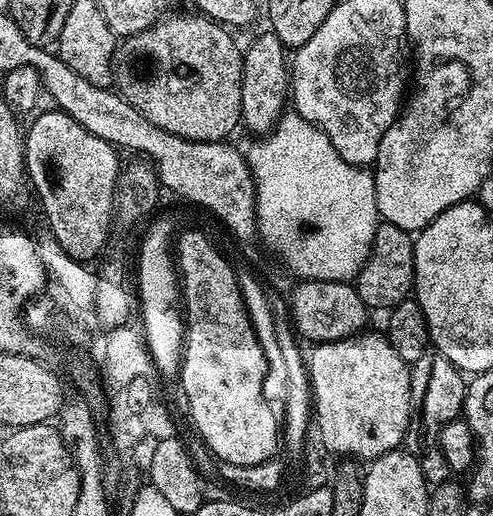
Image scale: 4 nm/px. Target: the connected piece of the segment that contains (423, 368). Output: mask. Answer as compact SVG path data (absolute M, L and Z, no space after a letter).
M428 351L411 365L411 422L406 440L409 445L411 441L410 448L415 451L423 445L423 453L418 454L419 466L423 469L424 479L432 486L448 480L449 470L439 449L439 431L462 414L466 394L465 374L439 353Z

